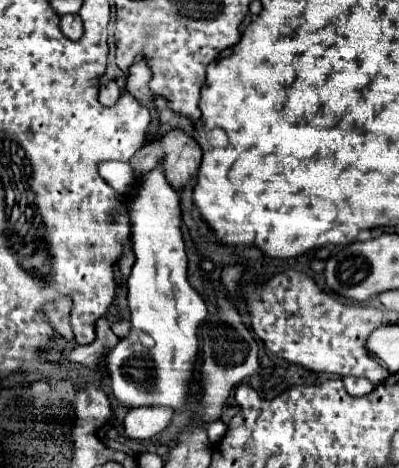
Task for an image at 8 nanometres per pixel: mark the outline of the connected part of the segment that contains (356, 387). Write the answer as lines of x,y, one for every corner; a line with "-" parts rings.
344,377
344,387
350,395
356,395
356,397
362,397
366,393
370,393
374,389
374,385
366,379
356,379
356,377

